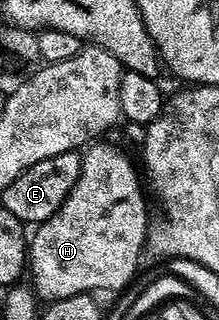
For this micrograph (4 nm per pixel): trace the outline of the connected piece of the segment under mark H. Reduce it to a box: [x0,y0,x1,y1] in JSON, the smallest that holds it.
[28,144,151,303]

